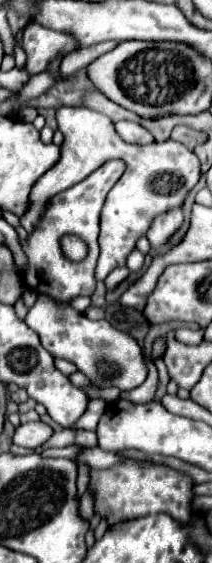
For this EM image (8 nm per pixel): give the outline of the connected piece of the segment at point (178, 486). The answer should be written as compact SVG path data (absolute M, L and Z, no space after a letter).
M125 462L121 466L99 472L91 470L91 488L95 490L95 512L107 518L109 524L113 524L115 520L139 518L157 512L167 512L173 518L187 522L191 518L189 512L189 502L193 496L191 486L193 486L191 478L165 464L139 466L135 462Z

